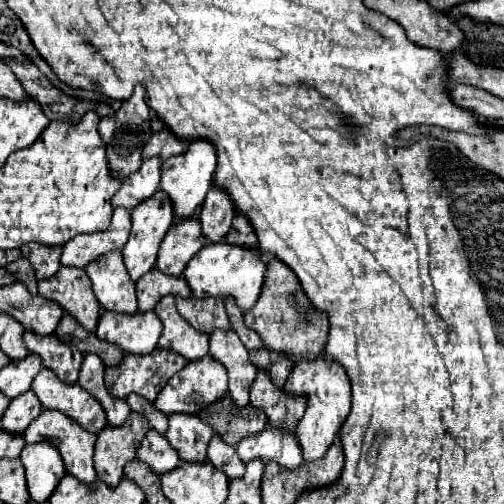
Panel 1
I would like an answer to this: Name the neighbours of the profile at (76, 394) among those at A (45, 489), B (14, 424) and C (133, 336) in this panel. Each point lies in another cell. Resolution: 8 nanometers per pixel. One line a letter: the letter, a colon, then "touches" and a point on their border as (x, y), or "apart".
A: apart
B: touches (37, 397)
C: apart

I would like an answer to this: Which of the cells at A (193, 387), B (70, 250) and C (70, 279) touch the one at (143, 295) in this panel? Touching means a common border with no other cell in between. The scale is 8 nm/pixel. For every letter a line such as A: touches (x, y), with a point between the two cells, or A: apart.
A: apart
B: apart
C: apart

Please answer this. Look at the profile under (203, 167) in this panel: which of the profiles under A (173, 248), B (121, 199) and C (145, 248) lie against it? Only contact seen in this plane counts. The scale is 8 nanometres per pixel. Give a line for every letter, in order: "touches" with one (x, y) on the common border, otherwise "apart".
A: touches (186, 217)
B: touches (160, 175)
C: touches (169, 201)

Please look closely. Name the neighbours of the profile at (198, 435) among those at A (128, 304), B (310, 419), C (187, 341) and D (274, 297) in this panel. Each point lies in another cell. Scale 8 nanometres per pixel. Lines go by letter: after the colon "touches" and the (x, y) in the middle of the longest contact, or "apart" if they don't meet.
A: apart
B: apart
C: apart
D: apart

